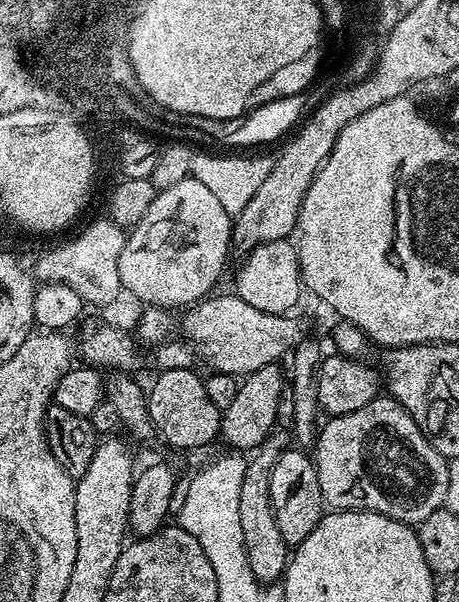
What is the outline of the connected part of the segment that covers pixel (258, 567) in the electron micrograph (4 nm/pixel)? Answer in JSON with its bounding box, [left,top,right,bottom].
[238,431,289,582]

